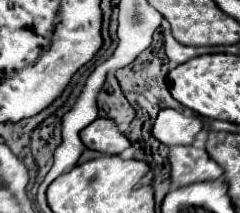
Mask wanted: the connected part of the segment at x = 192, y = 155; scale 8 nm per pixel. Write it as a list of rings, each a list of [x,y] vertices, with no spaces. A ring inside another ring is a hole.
[[[173,146],[169,150],[171,182],[175,186],[187,186],[191,182],[221,178],[221,166],[203,150],[195,146]]]

